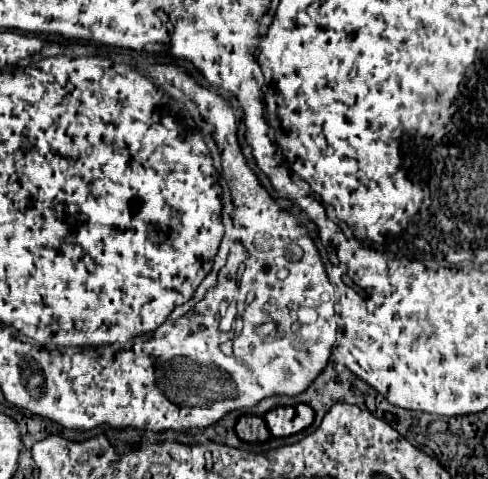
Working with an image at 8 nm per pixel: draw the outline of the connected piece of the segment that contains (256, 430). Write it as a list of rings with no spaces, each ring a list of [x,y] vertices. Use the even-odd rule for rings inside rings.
[[[241,416],[237,420],[235,432],[245,442],[263,442],[263,440],[269,438],[267,424],[261,416]]]

